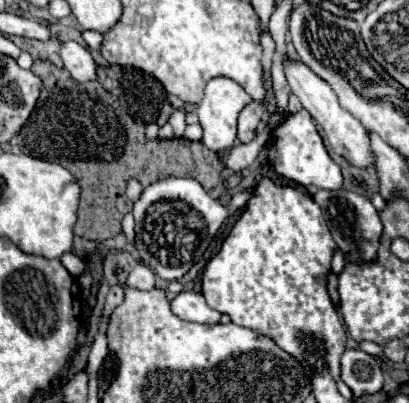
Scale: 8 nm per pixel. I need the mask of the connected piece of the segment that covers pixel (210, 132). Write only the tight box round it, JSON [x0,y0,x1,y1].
[196,78,250,150]

